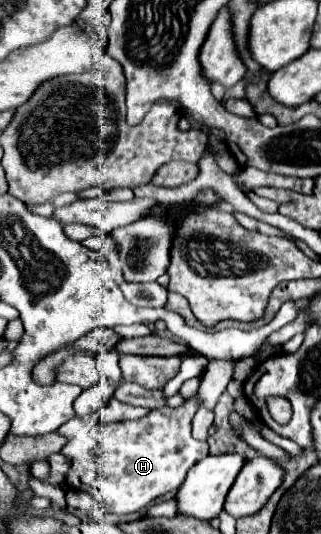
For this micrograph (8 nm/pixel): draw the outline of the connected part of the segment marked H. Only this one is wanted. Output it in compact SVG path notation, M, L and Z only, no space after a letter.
M192 396L180 408L166 406L152 410L140 420L116 424L100 422L100 426L92 430L96 446L88 454L70 460L70 470L66 474L68 486L90 492L104 512L110 514L138 512L158 496L174 492L182 484L186 472L208 456L208 444L190 436L190 422L196 410L196 396Z

